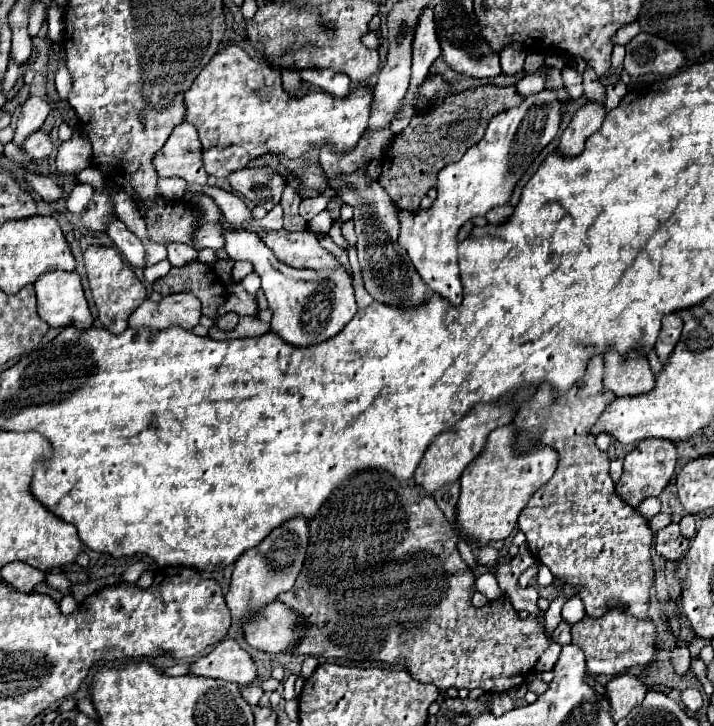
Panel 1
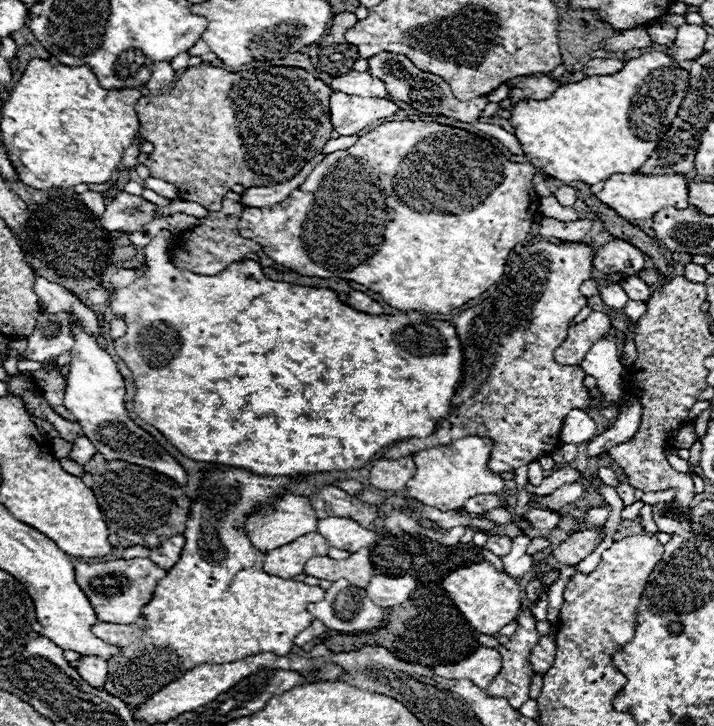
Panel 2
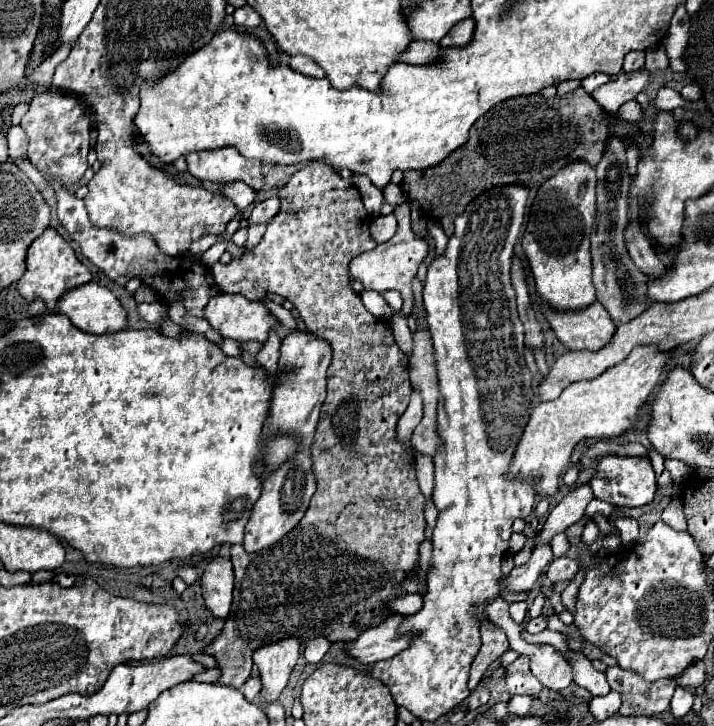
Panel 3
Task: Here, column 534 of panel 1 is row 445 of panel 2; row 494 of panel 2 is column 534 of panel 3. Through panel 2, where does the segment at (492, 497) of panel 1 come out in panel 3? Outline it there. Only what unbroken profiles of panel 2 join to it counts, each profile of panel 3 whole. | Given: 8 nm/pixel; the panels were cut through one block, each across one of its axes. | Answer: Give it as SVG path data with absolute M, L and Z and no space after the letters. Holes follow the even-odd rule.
M638 346L626 360L608 368L594 380L570 384L556 400L542 402L534 408L532 418L522 434L518 452L510 466L514 478L542 476L536 486L536 497L556 494L560 488L560 474L570 464L570 454L580 440L586 438L616 438L632 428L640 408L648 402L650 392L658 384L658 376L670 360L670 352L658 352L654 346Z

